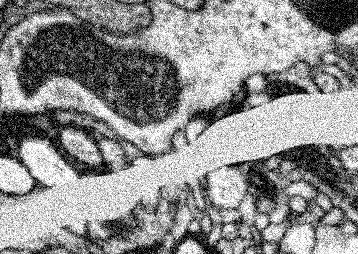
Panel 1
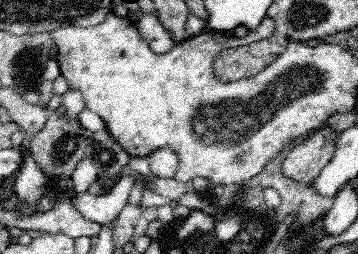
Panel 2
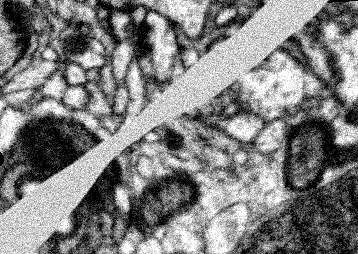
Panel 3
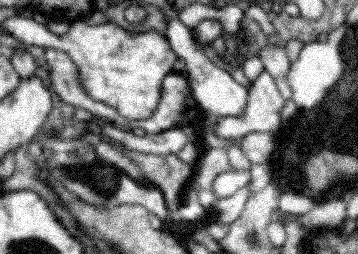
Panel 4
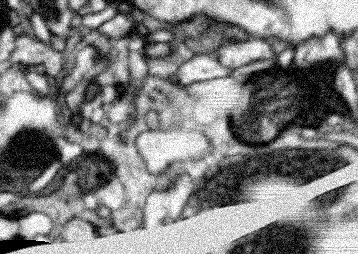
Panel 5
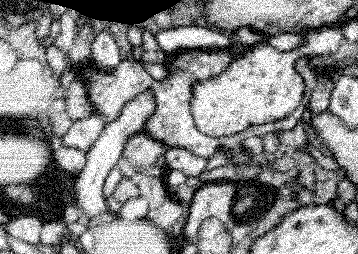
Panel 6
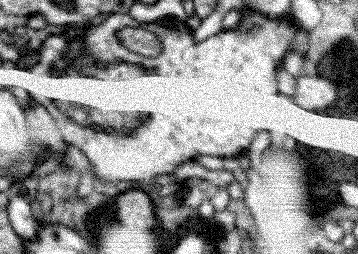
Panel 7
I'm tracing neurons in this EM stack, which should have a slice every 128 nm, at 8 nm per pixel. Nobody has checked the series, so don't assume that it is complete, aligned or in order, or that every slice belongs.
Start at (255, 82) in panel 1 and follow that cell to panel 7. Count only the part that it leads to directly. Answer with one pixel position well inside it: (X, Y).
(286, 83)

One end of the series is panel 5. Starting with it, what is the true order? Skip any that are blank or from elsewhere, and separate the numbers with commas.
5, 3, 4, 6, 7, 2, 1

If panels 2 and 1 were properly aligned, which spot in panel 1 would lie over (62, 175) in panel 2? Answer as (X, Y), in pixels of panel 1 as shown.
(311, 173)

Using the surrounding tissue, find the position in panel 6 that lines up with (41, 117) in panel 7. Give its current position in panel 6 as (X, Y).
(310, 116)

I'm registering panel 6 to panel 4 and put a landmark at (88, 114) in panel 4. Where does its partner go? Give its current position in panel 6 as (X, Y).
(265, 124)

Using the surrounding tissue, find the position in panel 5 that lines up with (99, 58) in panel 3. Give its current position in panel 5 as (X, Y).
(79, 40)

